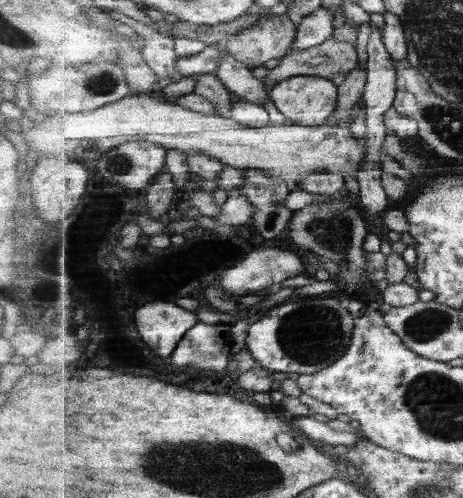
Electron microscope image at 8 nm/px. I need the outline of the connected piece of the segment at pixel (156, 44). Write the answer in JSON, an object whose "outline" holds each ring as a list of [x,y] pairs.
{"outline":[[[130,17],[124,19],[128,25],[134,27],[140,35],[146,37],[143,57],[157,78],[169,77],[172,81],[182,79],[182,73],[176,69],[178,54],[175,50],[175,38],[155,31],[153,27],[134,21]]]}

